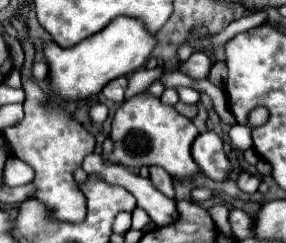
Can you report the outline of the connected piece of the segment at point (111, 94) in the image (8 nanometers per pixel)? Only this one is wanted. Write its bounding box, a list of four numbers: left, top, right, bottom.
[102,78,128,102]

